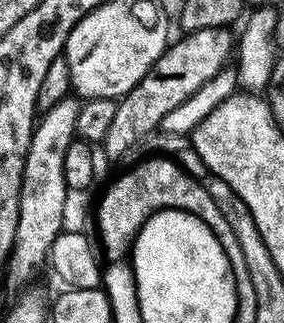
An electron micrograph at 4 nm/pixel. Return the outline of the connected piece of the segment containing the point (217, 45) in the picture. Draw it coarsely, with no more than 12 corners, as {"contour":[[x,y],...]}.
{"contour":[[229,27],[173,41],[117,101],[104,141],[121,161],[227,67]]}

